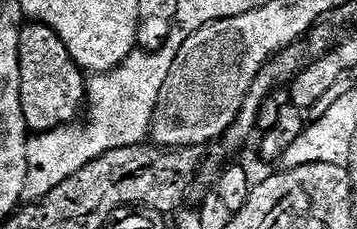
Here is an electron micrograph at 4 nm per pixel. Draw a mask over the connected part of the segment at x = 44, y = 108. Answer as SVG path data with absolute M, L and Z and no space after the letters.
M26 23L21 30L19 90L25 126L33 134L50 132L61 124L74 123L87 100L86 73L77 67L54 33L40 23Z

